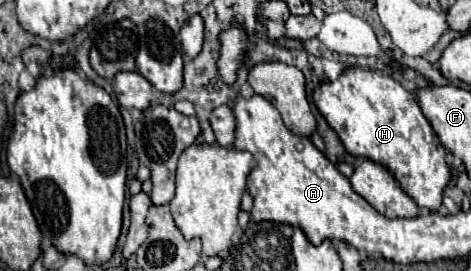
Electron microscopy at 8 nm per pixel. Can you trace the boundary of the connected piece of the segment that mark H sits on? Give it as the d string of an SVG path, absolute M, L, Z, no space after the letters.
M360 67L346 69L338 81L326 81L314 91L314 103L328 125L340 135L348 153L388 167L402 189L420 207L430 211L442 207L444 187L452 179L446 163L446 149L440 145L438 135L420 111L416 97L398 81L378 71Z

